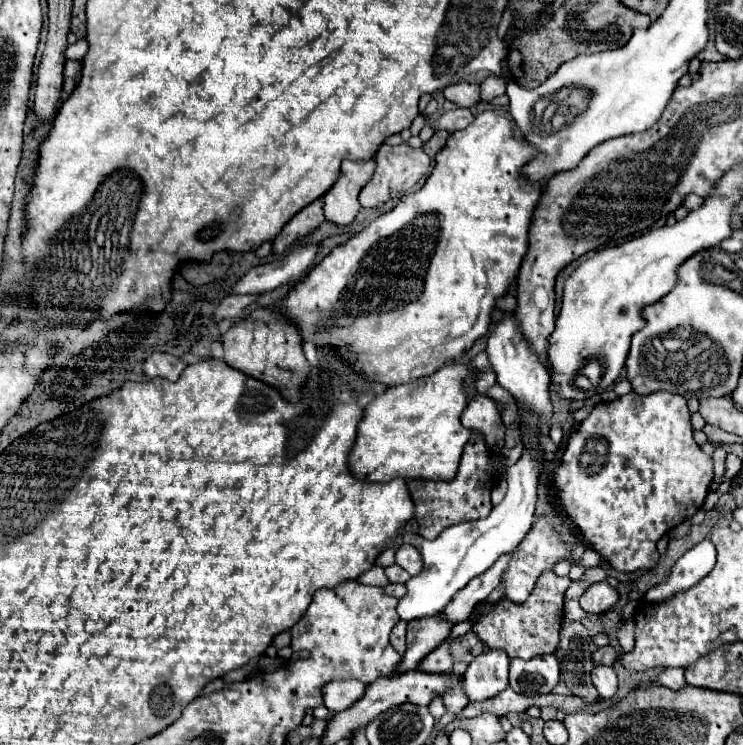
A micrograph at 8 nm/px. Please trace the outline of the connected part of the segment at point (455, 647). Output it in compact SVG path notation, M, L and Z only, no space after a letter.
M470 631L462 637L456 637L450 643L450 651L452 651L452 659L454 659L454 671L458 675L464 675L464 671L468 669L468 663L472 663L472 659L484 651L484 643L480 641L480 637L476 633Z

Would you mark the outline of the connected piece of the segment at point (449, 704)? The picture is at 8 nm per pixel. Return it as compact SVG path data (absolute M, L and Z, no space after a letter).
M448 687L448 691L444 691L442 699L444 699L446 711L450 711L450 713L460 713L470 703L468 697L464 695L464 687Z

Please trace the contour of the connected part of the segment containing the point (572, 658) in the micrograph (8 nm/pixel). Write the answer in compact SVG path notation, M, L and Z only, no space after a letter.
M564 619L560 629L560 643L554 655L560 661L562 677L570 693L588 703L596 703L598 691L590 679L590 671L594 667L590 643L592 637L588 635L588 629L582 623Z

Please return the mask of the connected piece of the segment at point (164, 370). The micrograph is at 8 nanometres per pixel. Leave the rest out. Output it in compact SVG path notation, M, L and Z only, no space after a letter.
M156 353L156 355L148 357L148 361L144 363L144 369L150 379L164 377L168 381L176 381L180 377L180 373L186 369L186 363L174 355Z

